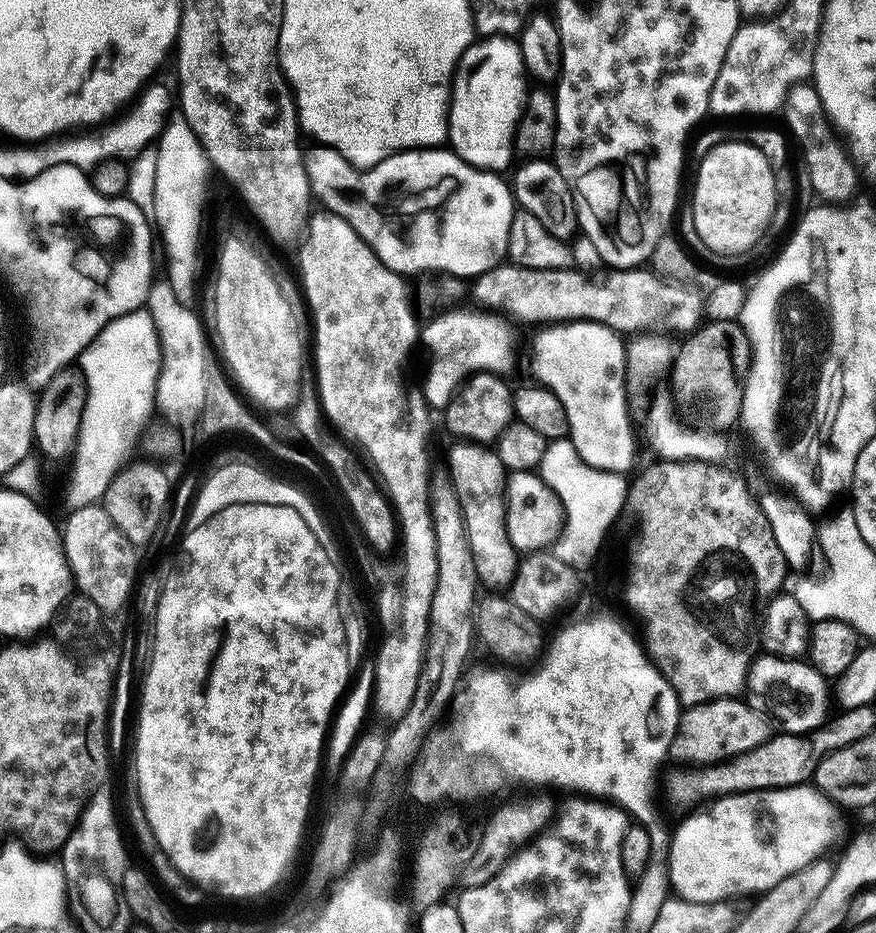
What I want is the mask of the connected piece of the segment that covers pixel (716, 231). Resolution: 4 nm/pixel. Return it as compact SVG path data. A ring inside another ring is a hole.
M727 142L715 144L710 150L710 154L706 154L706 158L699 161L698 167L700 167L700 169L696 172L696 189L692 192L692 228L696 231L697 238L700 239L710 251L717 252L720 256L739 257L741 252L750 250L754 245L760 243L762 237L769 231L772 223L772 215L776 209L777 173L772 171L771 166L768 165L768 160L759 150L749 144L741 144L739 142L733 142L733 144L727 144Z

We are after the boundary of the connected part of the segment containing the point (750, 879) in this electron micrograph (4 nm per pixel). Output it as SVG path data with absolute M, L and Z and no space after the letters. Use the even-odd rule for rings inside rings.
M815 786L740 792L737 796L721 797L709 808L709 812L687 815L671 833L668 879L671 891L683 900L718 904L731 901L731 896L739 892L766 893L778 886L782 878L821 859L840 836L841 809Z

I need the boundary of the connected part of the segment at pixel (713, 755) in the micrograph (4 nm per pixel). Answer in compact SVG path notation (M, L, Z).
M743 699L708 700L704 704L694 704L681 711L670 756L676 762L703 766L754 750L766 743L773 734L774 724L769 716L754 710L754 706Z

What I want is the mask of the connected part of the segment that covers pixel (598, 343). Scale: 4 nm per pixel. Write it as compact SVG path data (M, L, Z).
M592 320L557 322L545 327L541 332L544 333L532 344L532 360L536 366L536 374L540 378L539 383L554 394L558 394L558 402L566 406L570 439L580 457L595 468L628 474L632 468L632 454L636 446L632 438L633 421L628 411L628 391L624 385L626 344L621 333L607 328L604 324L596 324Z

